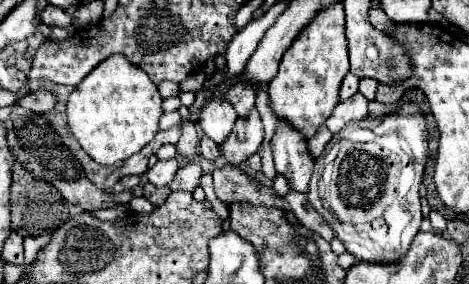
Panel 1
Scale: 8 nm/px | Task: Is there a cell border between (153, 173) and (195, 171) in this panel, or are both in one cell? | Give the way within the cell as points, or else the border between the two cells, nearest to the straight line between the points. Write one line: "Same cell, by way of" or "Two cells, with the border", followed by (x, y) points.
Two cells, with the border (169, 186), (172, 183), (172, 180), (176, 177), (176, 174), (178, 173), (179, 167), (181, 165)

